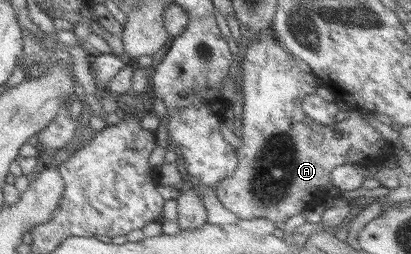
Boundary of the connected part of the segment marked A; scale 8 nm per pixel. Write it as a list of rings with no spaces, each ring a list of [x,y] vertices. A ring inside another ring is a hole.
[[[245,39],[243,58],[239,62],[238,90],[241,92],[241,147],[233,149],[236,167],[232,173],[212,187],[219,203],[239,220],[267,219],[274,229],[282,230],[289,217],[303,213],[312,205],[321,205],[327,192],[321,187],[329,183],[331,170],[339,165],[358,164],[363,159],[387,159],[393,155],[393,145],[385,143],[381,135],[357,111],[349,110],[347,117],[332,126],[317,124],[302,110],[303,96],[313,94],[315,77],[300,69],[279,43],[270,39]]]

